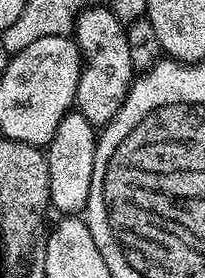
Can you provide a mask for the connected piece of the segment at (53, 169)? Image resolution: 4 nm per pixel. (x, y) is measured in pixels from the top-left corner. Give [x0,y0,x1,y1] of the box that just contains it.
[46,110,97,214]

